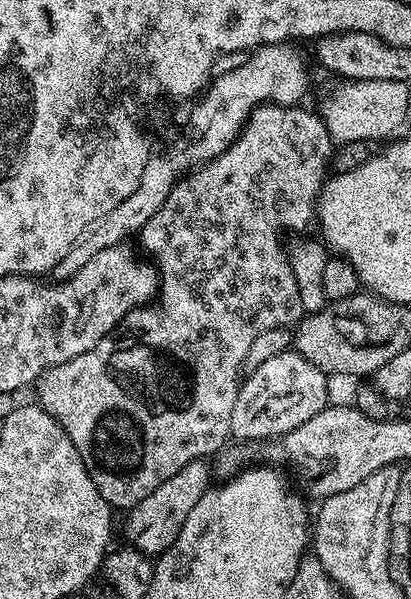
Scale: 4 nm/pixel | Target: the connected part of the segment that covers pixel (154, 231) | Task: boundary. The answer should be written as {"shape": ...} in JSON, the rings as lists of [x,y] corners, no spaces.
{"shape":[[[279,103],[262,104],[251,112],[250,118],[243,124],[242,131],[239,132],[234,143],[228,145],[214,159],[178,179],[168,193],[164,205],[160,205],[156,217],[152,217],[140,232],[143,247],[141,250],[151,251],[155,255],[153,258],[156,260],[160,280],[156,298],[147,306],[129,311],[109,335],[102,338],[95,347],[88,349],[88,353],[80,353],[80,357],[50,367],[36,380],[37,406],[43,407],[62,426],[64,433],[68,433],[72,445],[76,445],[76,453],[80,453],[84,465],[90,470],[96,489],[100,489],[100,497],[104,497],[104,501],[110,504],[111,508],[135,507],[140,501],[144,501],[144,497],[148,497],[148,493],[152,493],[152,489],[156,489],[156,485],[164,485],[168,477],[180,473],[184,465],[209,456],[209,451],[221,452],[224,447],[222,438],[230,435],[232,405],[236,403],[240,376],[243,374],[242,367],[247,366],[246,358],[248,349],[252,347],[252,341],[256,341],[256,337],[260,337],[260,333],[268,329],[289,328],[303,318],[300,293],[296,289],[296,277],[292,277],[288,251],[284,243],[282,247],[281,235],[282,231],[304,230],[309,225],[310,219],[312,223],[316,215],[316,200],[322,193],[322,185],[326,182],[332,167],[331,156],[336,150],[321,116],[315,112],[313,115],[304,108],[305,106],[302,105],[282,107]]]}

